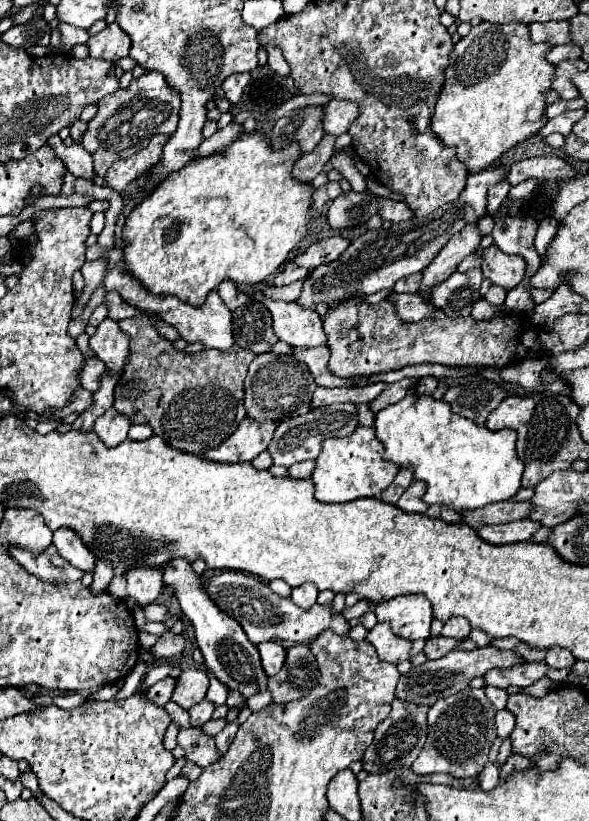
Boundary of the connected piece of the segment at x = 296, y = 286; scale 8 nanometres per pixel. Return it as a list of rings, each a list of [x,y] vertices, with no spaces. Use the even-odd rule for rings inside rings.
[[[304,278],[294,282],[294,284],[288,284],[288,286],[282,286],[282,288],[266,288],[264,294],[274,298],[274,300],[298,300],[300,298],[300,292],[302,292],[302,286],[304,286]]]

